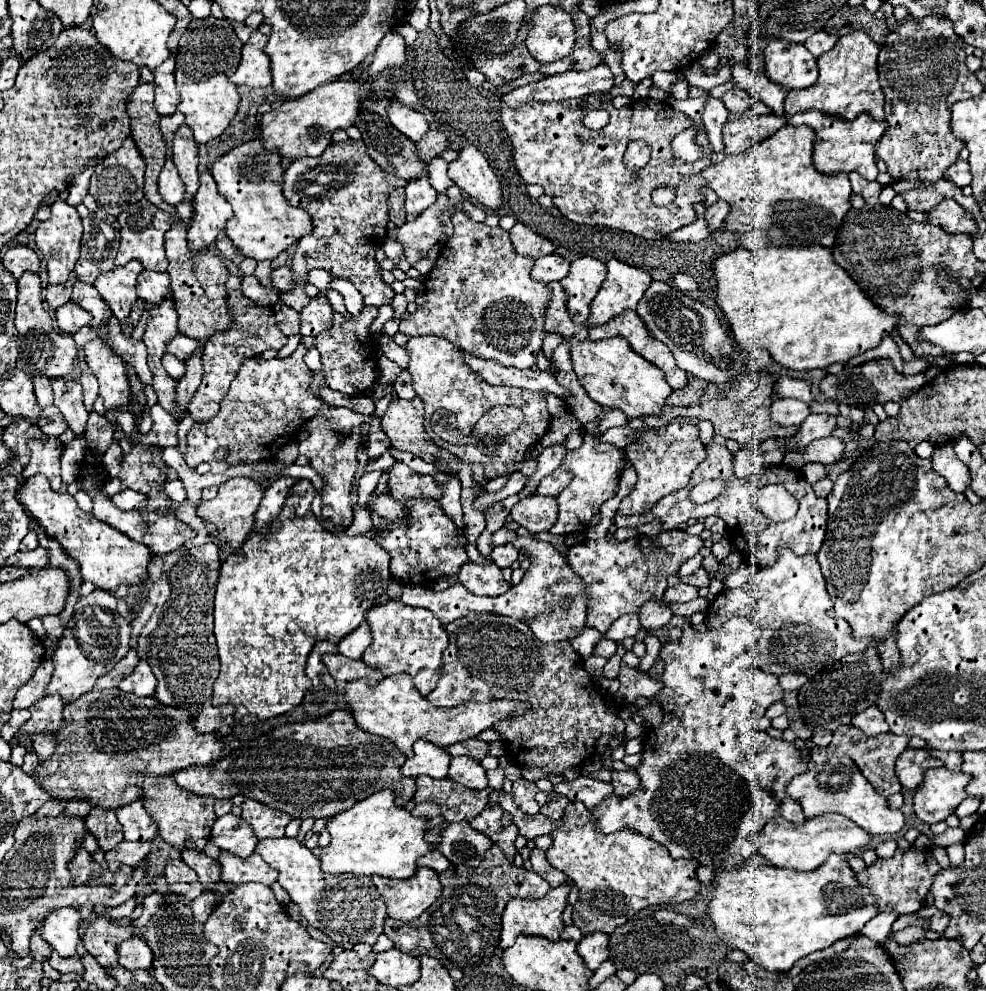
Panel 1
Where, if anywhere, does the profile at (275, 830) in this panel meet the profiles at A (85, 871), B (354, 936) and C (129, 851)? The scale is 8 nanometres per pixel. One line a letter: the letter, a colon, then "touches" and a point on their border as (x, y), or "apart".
A: apart
B: touches (271, 837)
C: apart

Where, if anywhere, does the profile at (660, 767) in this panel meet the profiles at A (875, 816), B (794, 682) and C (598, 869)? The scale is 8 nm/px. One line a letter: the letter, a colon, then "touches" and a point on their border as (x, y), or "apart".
A: touches (794, 798)
B: touches (779, 684)
C: touches (645, 836)

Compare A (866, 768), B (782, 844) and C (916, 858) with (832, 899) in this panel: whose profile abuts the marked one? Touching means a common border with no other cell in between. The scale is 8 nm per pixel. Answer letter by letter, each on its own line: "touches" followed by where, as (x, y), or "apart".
A: apart
B: touches (811, 869)
C: touches (868, 891)

